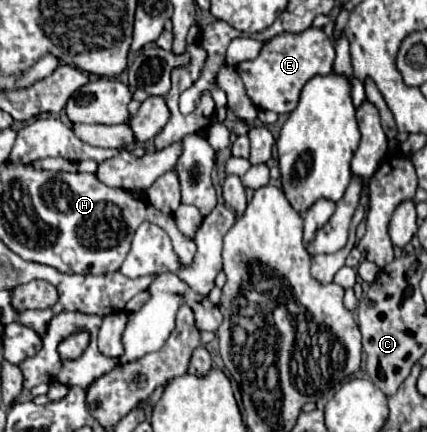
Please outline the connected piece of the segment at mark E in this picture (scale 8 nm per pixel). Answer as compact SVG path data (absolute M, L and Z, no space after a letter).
M307 28L299 34L277 34L267 40L257 58L237 64L237 72L243 78L245 92L259 110L273 110L277 114L289 114L299 102L303 86L313 76L327 76L333 70L335 48L333 42L319 28Z

